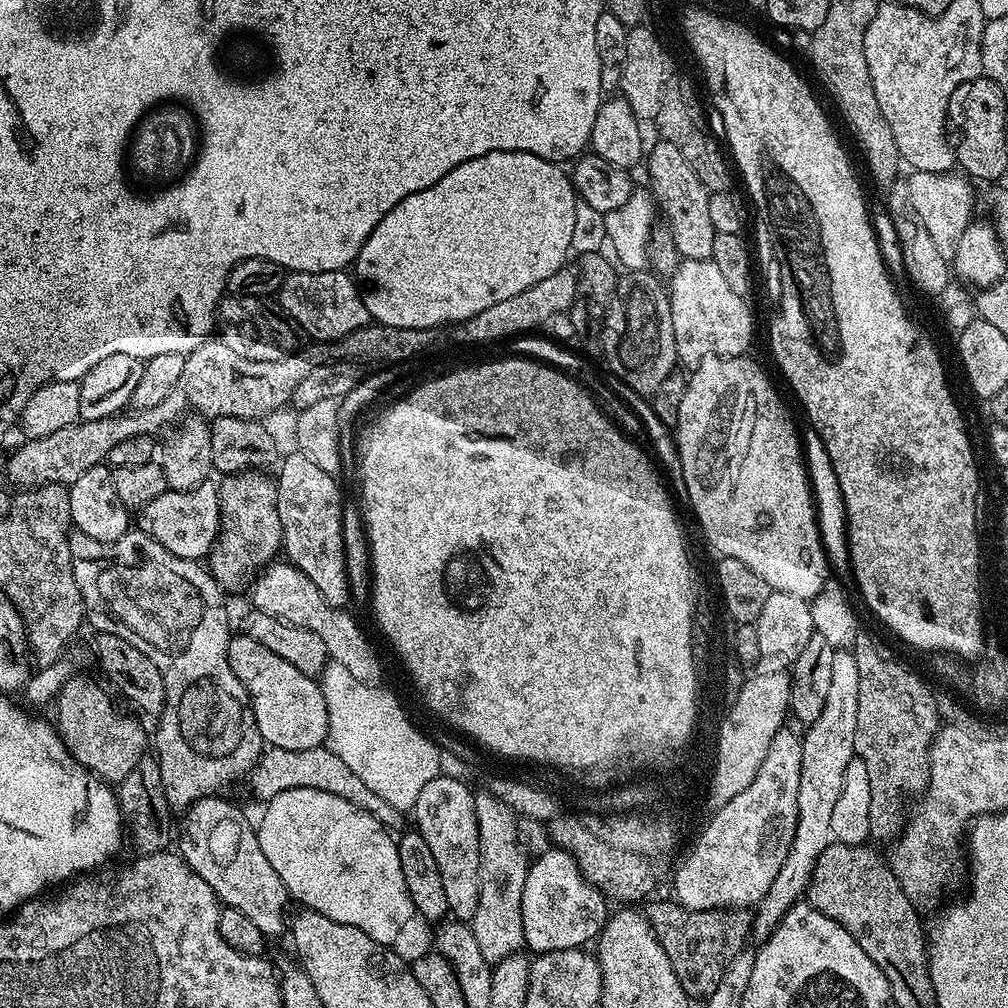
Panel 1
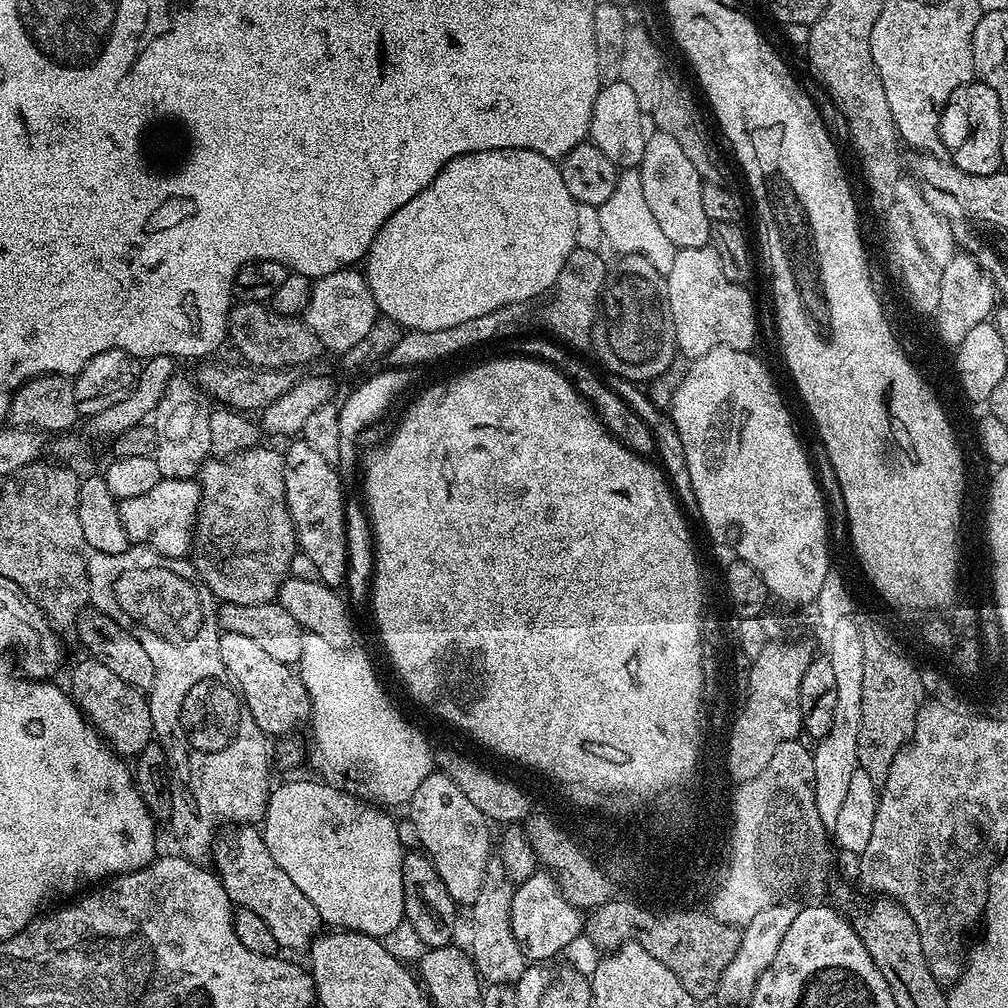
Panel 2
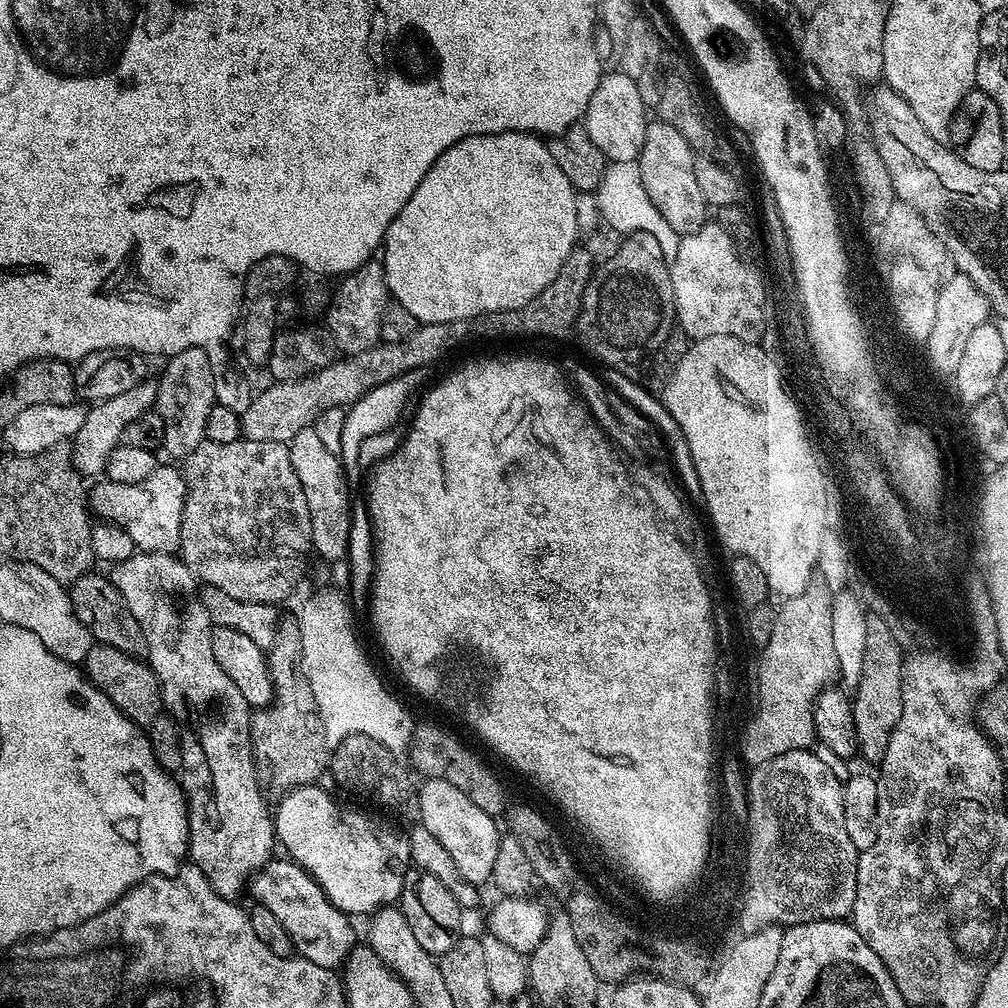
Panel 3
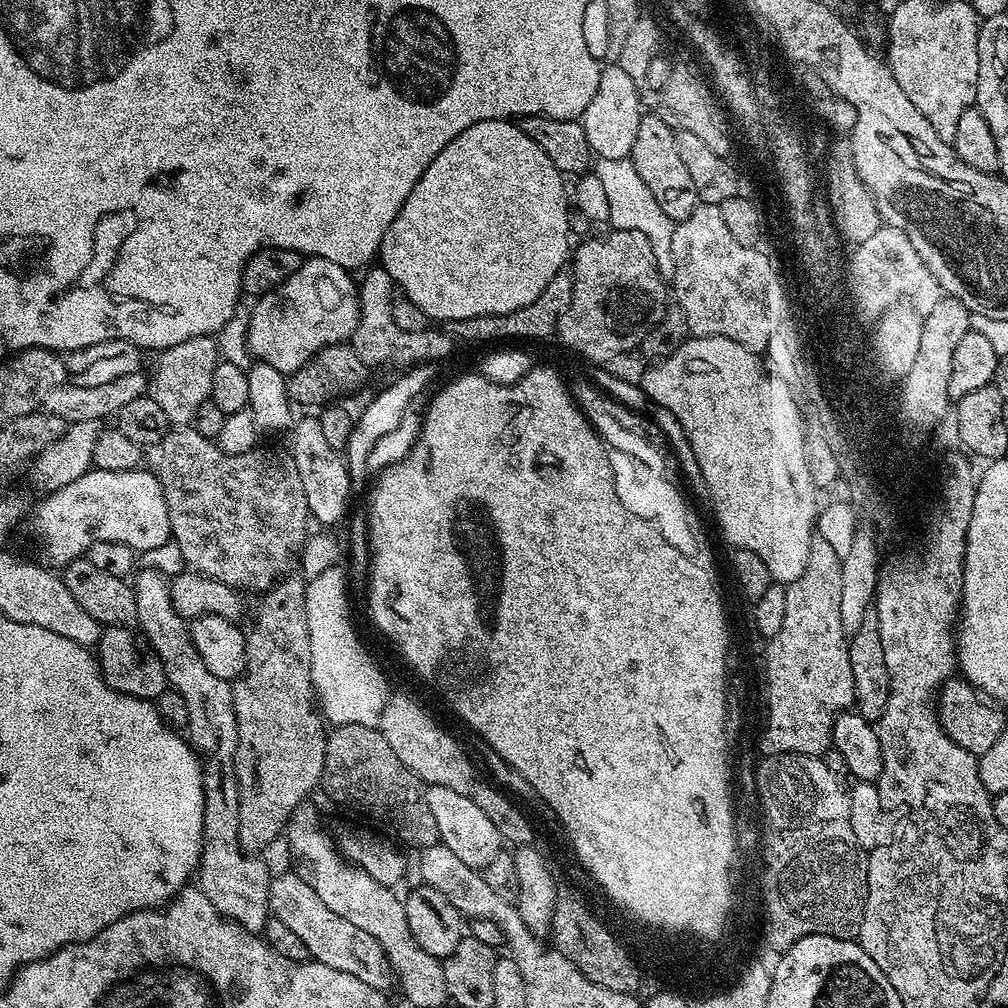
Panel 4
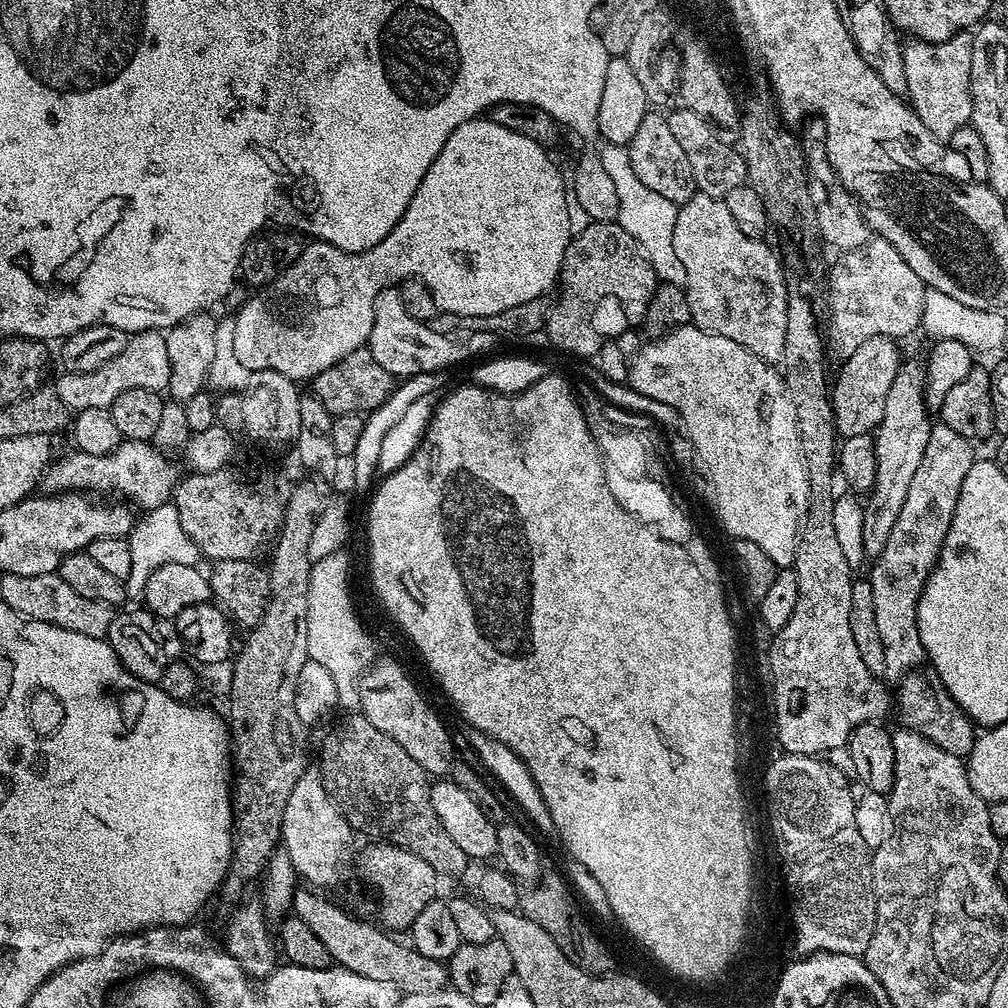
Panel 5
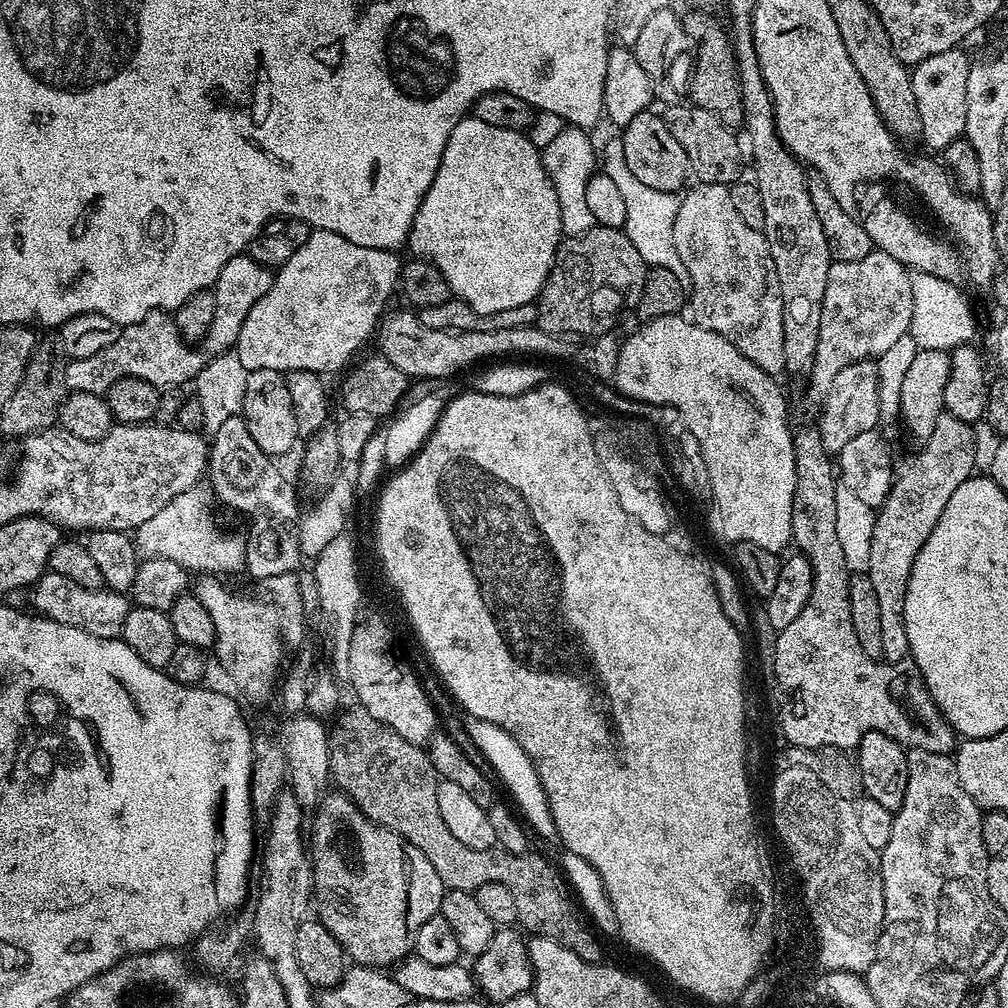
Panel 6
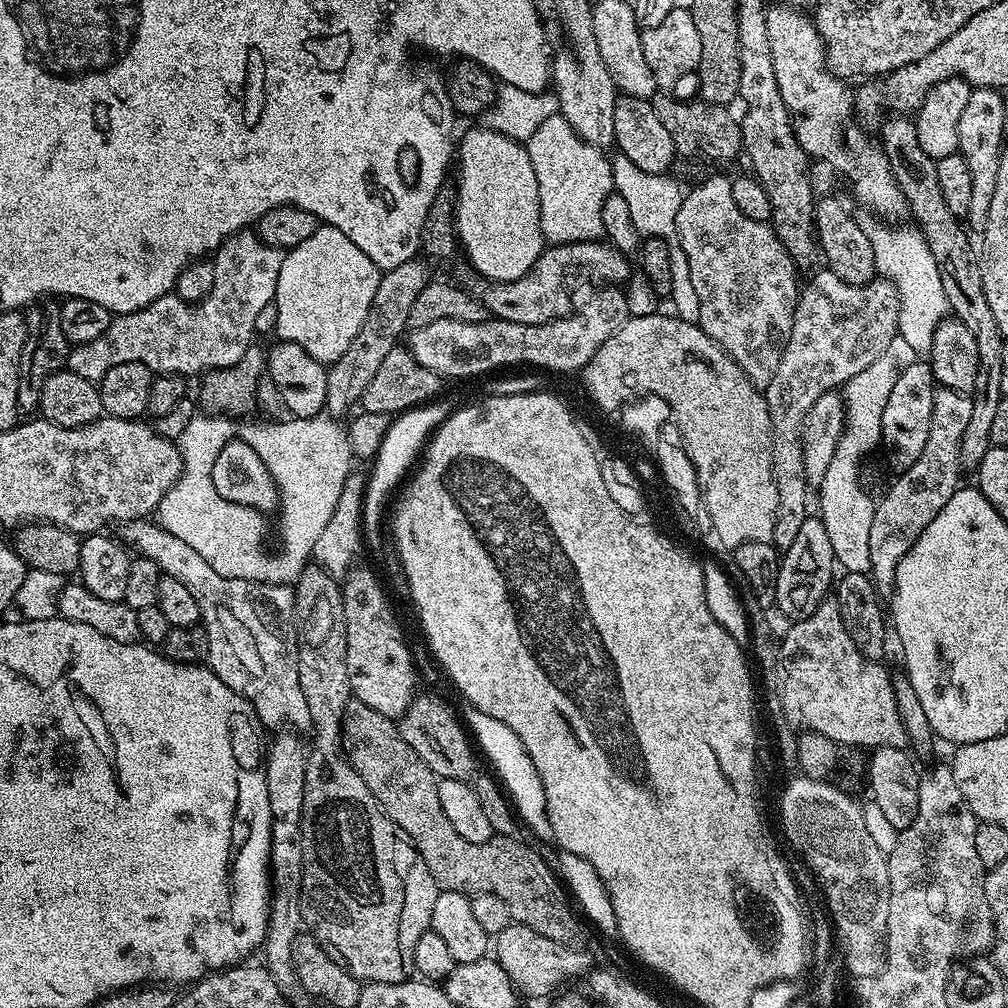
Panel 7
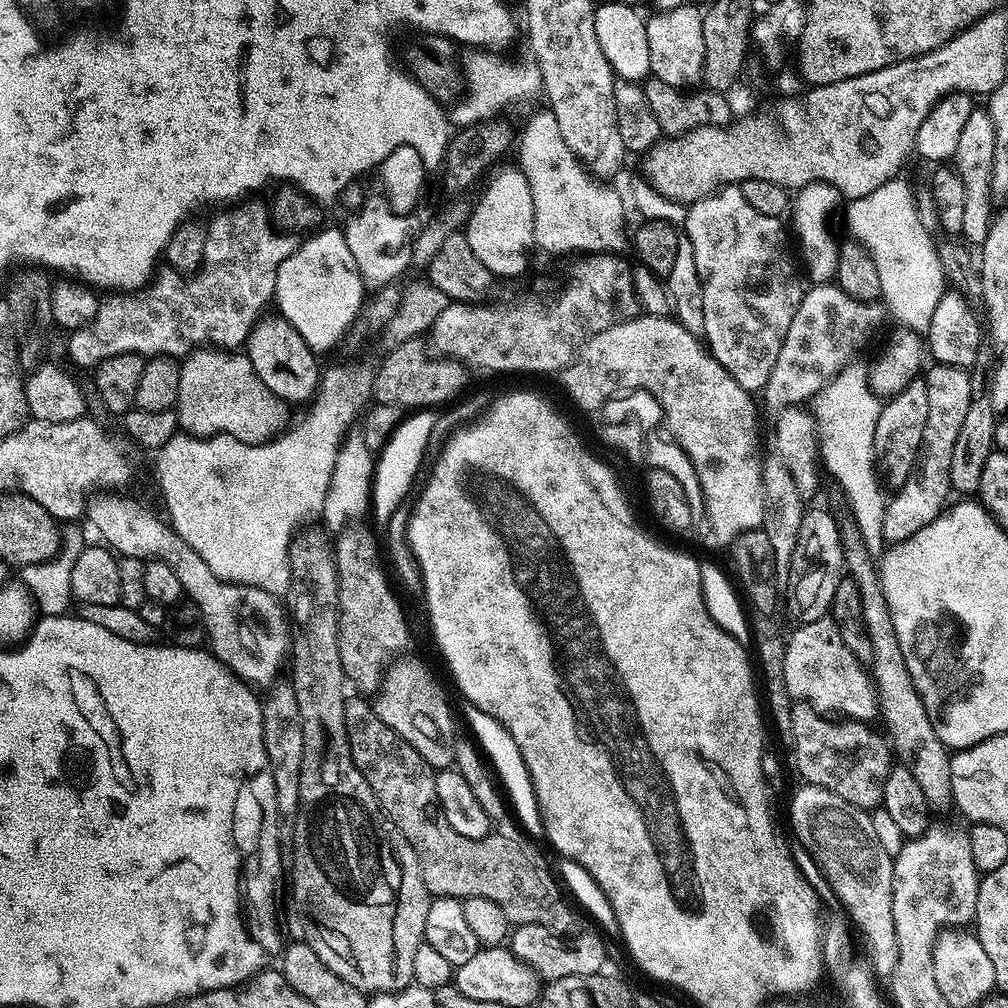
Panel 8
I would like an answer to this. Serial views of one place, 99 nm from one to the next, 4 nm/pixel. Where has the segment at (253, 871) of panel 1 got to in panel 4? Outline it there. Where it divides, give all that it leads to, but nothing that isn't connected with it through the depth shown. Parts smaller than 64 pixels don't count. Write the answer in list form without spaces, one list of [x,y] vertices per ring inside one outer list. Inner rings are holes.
[[[289,874],[277,880],[275,877],[268,889],[268,903],[271,915],[286,922],[286,926],[290,926],[290,930],[306,942],[308,953],[315,963],[354,974],[354,978],[366,982],[371,988],[385,987],[384,971],[389,971],[390,965],[382,946],[366,934],[366,930],[358,930],[358,926],[346,922],[346,918],[334,914],[334,910],[330,910],[330,906],[326,906],[326,902],[322,902],[322,898],[318,898],[318,894],[314,894],[314,890],[310,890],[300,876]]]

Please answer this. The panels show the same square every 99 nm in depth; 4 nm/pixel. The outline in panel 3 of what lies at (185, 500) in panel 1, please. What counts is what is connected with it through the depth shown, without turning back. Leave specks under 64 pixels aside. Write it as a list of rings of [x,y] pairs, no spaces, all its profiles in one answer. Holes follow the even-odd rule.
[[[157,467],[152,475],[140,483],[124,483],[101,479],[92,488],[92,500],[100,504],[101,521],[115,524],[124,529],[136,544],[137,549],[145,553],[163,552],[172,554],[180,546],[180,522],[184,509],[186,489],[184,477],[172,468]]]

